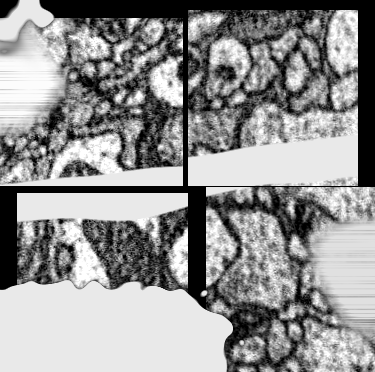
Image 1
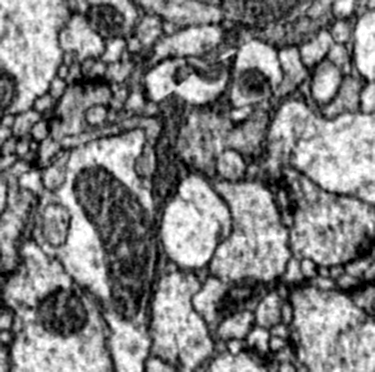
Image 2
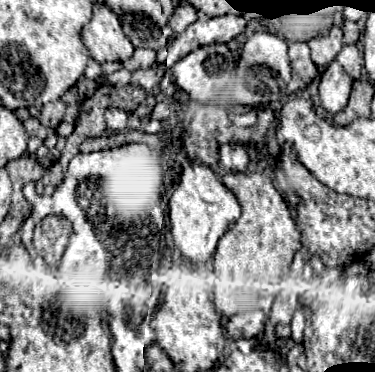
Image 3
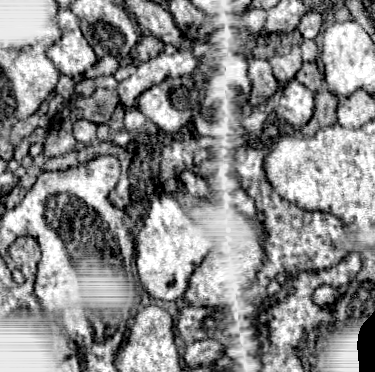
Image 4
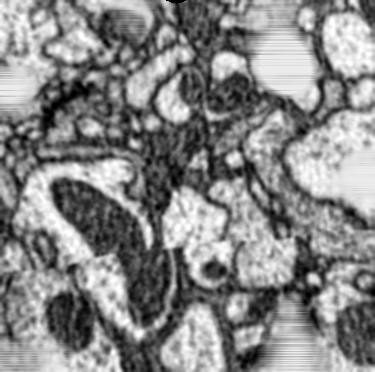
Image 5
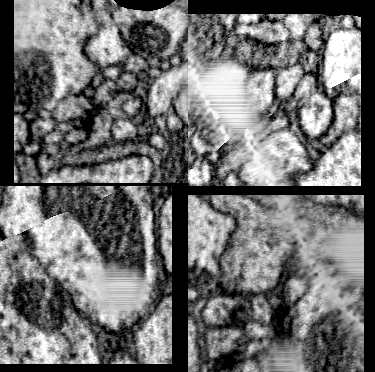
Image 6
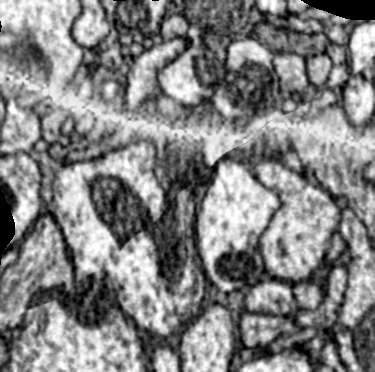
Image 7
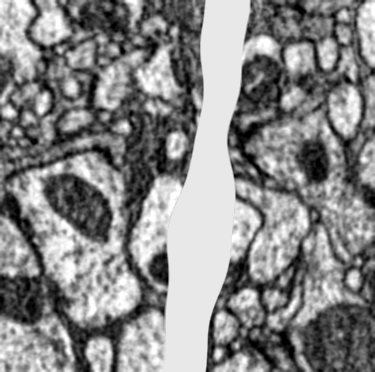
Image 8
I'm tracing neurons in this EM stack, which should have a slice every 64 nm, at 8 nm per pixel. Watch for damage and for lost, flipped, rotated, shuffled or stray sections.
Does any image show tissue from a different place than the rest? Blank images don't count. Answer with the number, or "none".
none

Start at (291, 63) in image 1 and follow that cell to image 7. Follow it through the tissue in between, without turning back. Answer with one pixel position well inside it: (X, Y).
(360, 96)

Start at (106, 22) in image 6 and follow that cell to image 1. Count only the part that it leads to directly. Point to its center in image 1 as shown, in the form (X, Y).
(87, 45)

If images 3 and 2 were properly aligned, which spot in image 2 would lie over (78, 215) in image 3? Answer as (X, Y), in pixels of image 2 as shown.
(76, 207)

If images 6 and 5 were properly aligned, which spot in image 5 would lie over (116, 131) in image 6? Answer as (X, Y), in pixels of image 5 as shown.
(80, 130)

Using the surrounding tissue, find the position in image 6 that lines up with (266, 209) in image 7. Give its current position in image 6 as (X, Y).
(226, 228)

